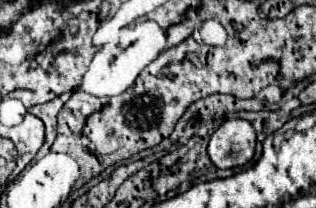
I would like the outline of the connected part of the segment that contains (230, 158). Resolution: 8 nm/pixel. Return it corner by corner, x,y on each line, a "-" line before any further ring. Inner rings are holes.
226,119
208,141
208,155
218,169
240,167
254,155
256,131
244,119

